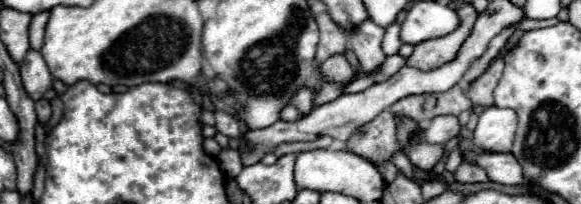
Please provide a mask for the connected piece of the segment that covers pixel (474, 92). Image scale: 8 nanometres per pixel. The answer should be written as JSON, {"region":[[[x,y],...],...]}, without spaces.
{"region":[[[503,56],[495,60],[483,76],[477,78],[477,82],[469,88],[469,98],[475,106],[493,106],[493,90],[501,78],[503,72]]]}

